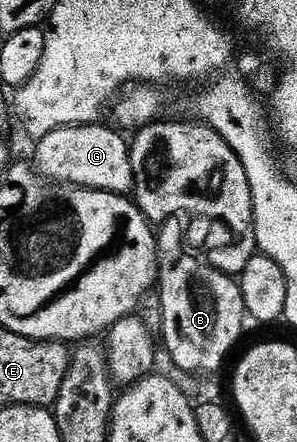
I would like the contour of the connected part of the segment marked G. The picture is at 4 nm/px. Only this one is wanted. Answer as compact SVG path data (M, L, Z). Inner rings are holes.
M102 123L65 124L37 137L33 141L33 167L46 179L59 180L62 184L79 184L85 188L99 188L105 192L129 193L134 178L129 161L130 146L127 137L122 137L117 132L117 127L109 128Z

